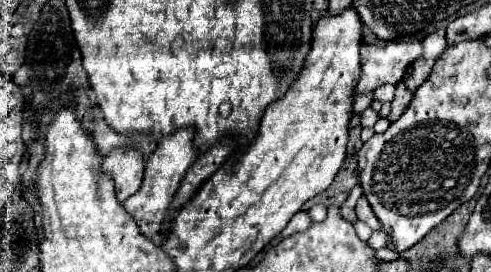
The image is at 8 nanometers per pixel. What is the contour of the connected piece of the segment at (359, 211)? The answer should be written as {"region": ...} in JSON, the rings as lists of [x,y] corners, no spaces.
{"region":[[[360,196],[360,200],[356,202],[356,216],[358,216],[358,220],[366,222],[372,230],[380,230],[380,222],[378,222],[378,218],[374,216],[374,212],[372,212],[366,196]]]}

